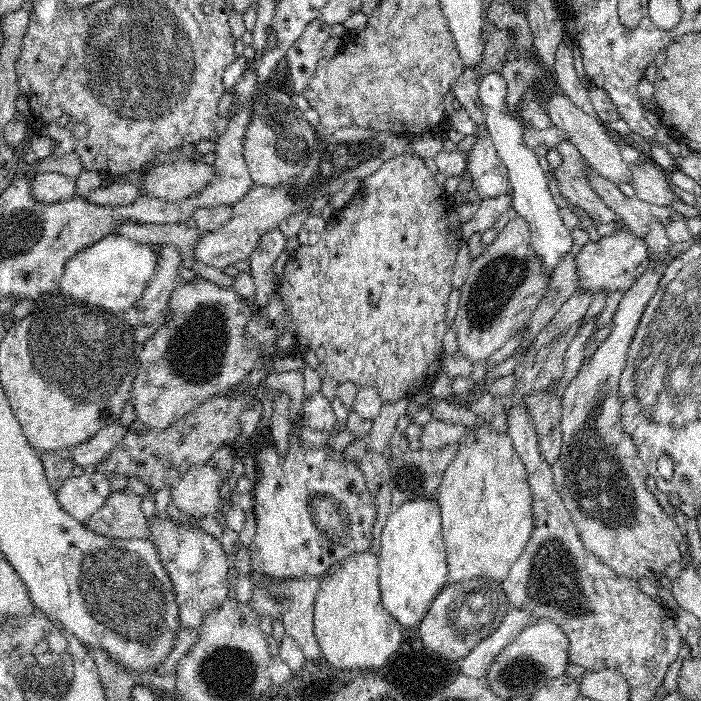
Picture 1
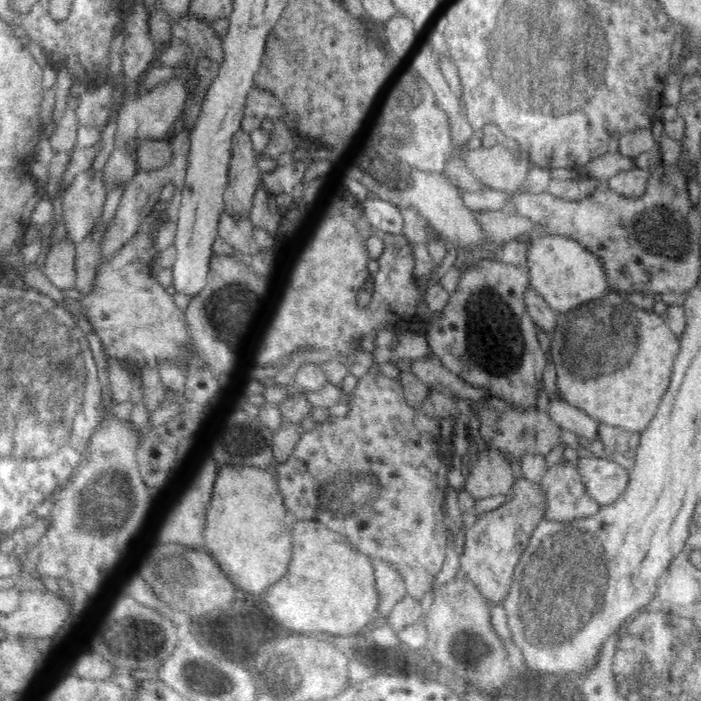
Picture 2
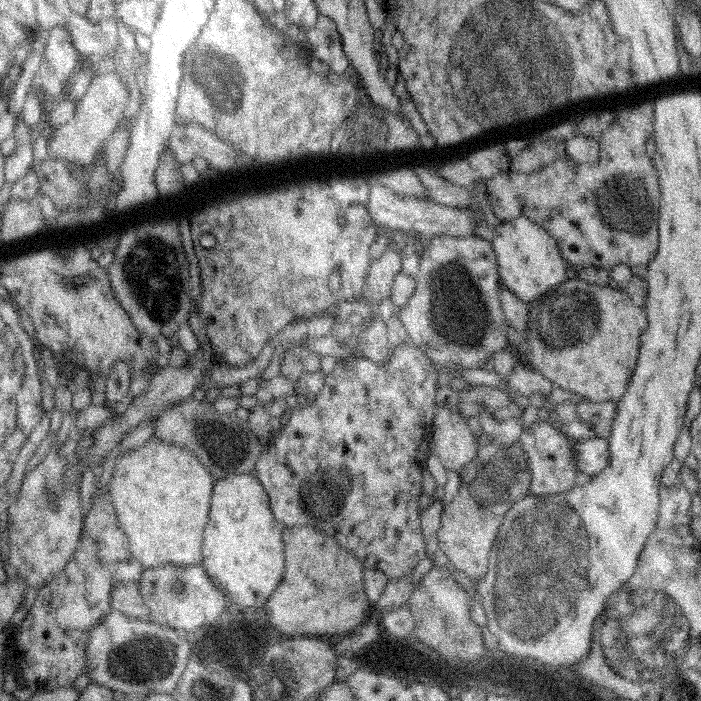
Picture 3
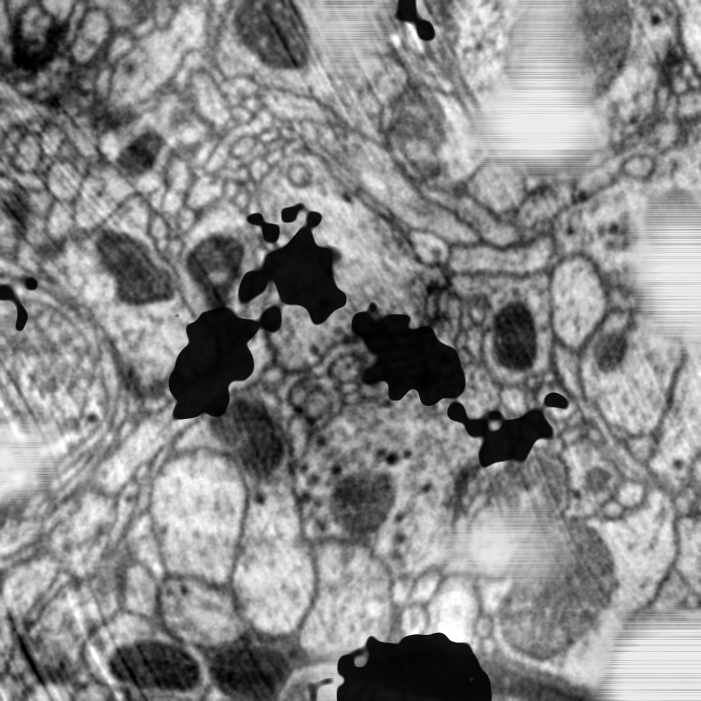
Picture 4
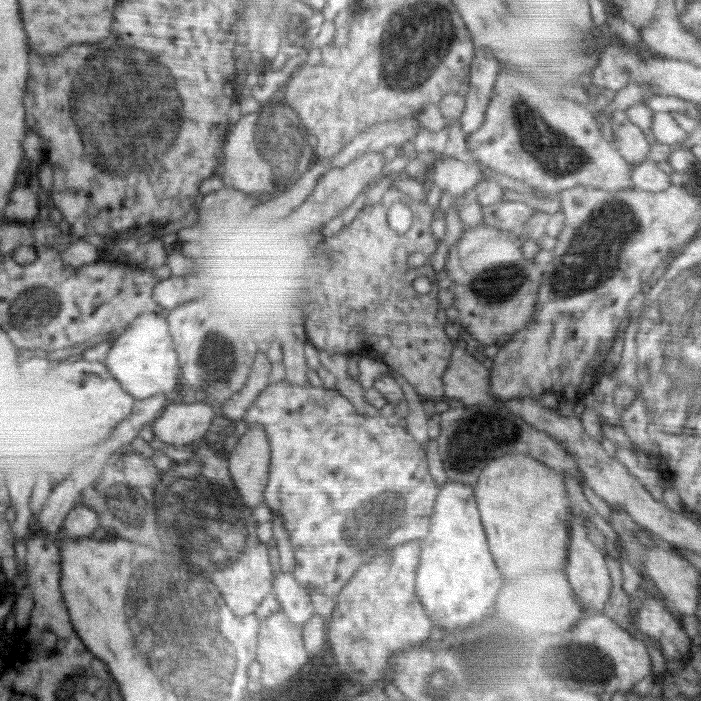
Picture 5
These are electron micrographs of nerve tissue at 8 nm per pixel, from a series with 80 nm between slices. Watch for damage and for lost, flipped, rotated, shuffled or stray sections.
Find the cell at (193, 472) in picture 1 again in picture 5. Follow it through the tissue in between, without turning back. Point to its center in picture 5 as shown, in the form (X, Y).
(248, 466)

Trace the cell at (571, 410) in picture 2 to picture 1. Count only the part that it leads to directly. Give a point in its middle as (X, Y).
(88, 452)

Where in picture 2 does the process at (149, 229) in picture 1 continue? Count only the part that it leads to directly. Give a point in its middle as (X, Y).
(501, 226)

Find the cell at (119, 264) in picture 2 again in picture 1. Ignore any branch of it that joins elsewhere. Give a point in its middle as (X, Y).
(616, 261)

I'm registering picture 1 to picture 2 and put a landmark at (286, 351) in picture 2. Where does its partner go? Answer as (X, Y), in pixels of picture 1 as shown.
(386, 374)

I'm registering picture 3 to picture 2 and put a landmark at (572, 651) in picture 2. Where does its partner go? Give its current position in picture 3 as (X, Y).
(556, 632)

